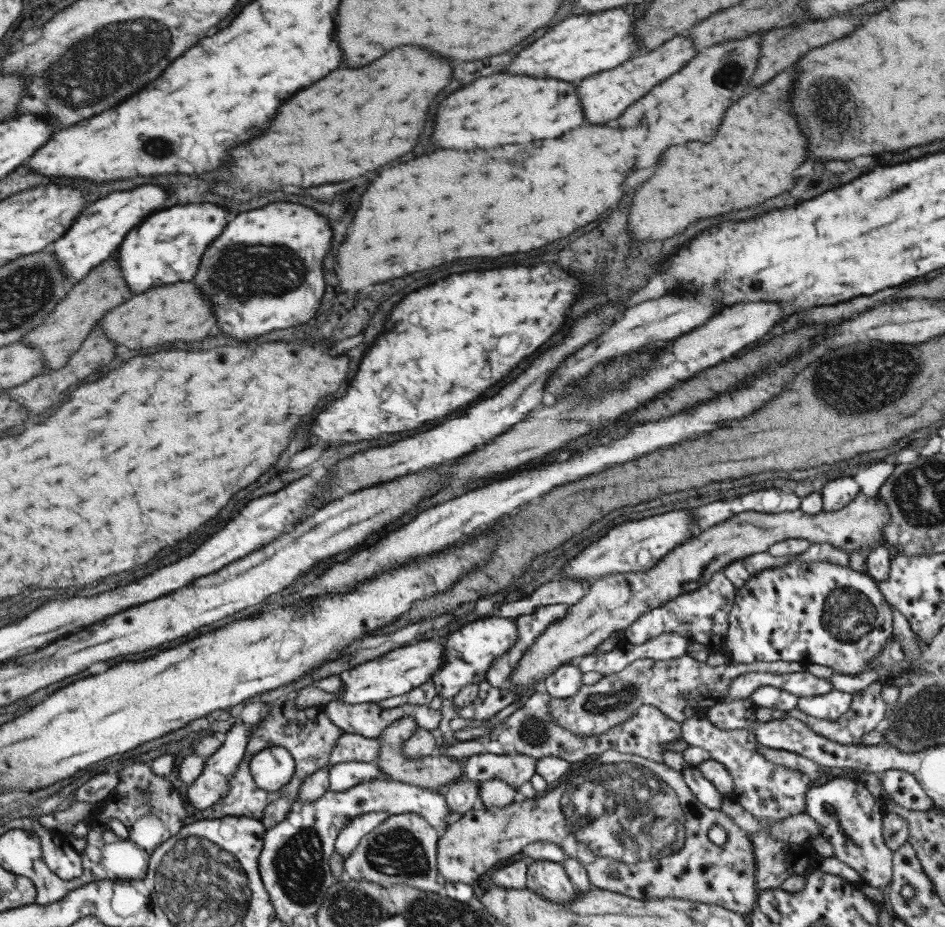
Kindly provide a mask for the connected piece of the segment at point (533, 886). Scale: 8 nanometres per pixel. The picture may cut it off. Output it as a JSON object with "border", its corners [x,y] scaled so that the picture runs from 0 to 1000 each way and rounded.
{"border":[[[563,929],[557,937],[556,956],[581,974],[602,975],[611,962],[595,932],[584,929]]]}

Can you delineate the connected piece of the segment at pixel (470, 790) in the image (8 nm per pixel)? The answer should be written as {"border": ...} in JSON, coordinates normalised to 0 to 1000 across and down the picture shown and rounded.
{"border":[[[492,839],[476,845],[468,852],[468,858],[474,874],[483,876],[486,880],[496,873],[510,872],[505,844]]]}

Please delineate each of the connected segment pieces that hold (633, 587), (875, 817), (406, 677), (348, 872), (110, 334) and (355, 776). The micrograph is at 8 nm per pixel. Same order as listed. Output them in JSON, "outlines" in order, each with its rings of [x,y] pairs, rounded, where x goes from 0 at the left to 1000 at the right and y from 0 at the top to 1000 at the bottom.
{"outlines":[[[[913,532],[907,533],[888,550],[869,550],[861,556],[852,554],[846,549],[822,554],[783,552],[711,591],[685,615],[631,624],[615,647],[601,655],[598,665],[582,672],[577,681],[558,696],[558,701],[538,732],[541,732],[546,743],[552,744],[554,751],[564,748],[589,718],[600,716],[602,711],[615,710],[625,704],[635,693],[644,689],[653,681],[660,681],[681,660],[702,654],[721,640],[738,636],[756,617],[763,616],[778,604],[807,595],[825,583],[840,580],[857,586],[878,587],[901,597],[909,591],[934,586],[933,572],[941,563],[940,559],[942,554],[938,544],[928,537],[928,533],[926,536],[917,536]]],[[[880,839],[867,848],[858,846],[851,865],[851,878],[865,887],[867,901],[881,914],[881,924],[905,939],[916,956],[938,961],[944,947],[944,919],[937,913],[932,896],[937,865],[928,863],[913,845],[889,839]]],[[[469,690],[441,691],[437,697],[429,695],[425,698],[420,698],[414,702],[401,708],[399,711],[392,712],[384,716],[380,716],[371,722],[364,723],[361,726],[361,739],[356,746],[356,753],[365,759],[382,759],[382,758],[398,758],[400,755],[405,755],[414,751],[428,750],[430,746],[446,740],[457,730],[457,727],[465,723],[465,720],[470,713],[470,693]]],[[[434,876],[412,879],[394,898],[386,900],[374,919],[363,928],[364,947],[396,953],[404,958],[429,955],[447,962],[466,964],[471,950],[461,936],[462,905],[462,898],[446,880]]],[[[187,304],[183,309],[166,309],[166,313],[158,311],[151,317],[140,317],[137,324],[114,334],[103,348],[113,367],[122,369],[122,373],[134,373],[141,378],[183,367],[213,367],[223,356],[228,345],[225,337],[221,337],[221,330],[213,324],[208,311],[204,311],[204,304]]],[[[359,822],[347,828],[347,852],[363,854],[383,843],[408,841],[396,822]]]]}

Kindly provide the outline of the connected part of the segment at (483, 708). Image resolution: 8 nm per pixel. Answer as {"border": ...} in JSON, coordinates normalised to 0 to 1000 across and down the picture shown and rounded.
{"border":[[[513,732],[506,736],[505,742],[504,752],[494,762],[487,762],[486,764],[478,762],[486,775],[513,778],[548,753],[538,744],[517,740]]]}

